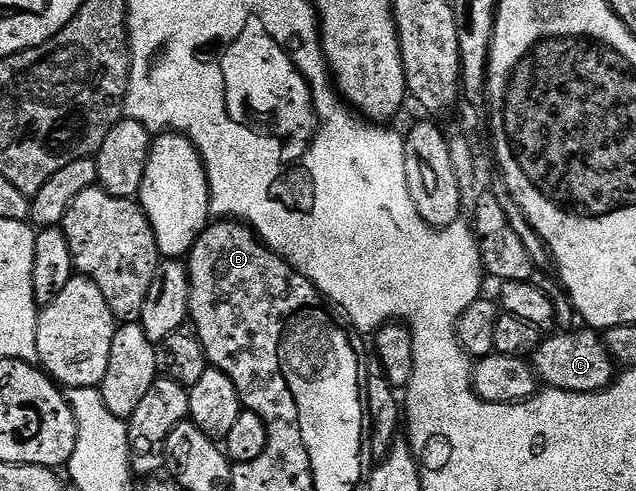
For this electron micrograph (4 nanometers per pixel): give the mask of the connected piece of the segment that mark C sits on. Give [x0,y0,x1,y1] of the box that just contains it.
[531,329,615,393]

